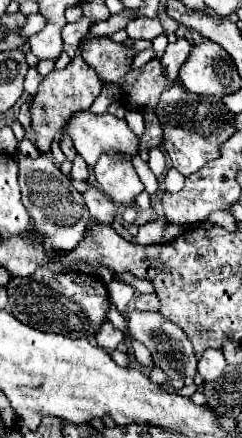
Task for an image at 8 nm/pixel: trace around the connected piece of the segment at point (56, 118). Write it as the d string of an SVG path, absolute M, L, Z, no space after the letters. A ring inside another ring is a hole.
M80 50L76 52L74 60L64 68L64 70L52 70L48 76L44 76L34 102L30 104L30 114L32 114L32 128L36 132L36 146L40 152L50 152L50 144L54 142L54 138L68 126L70 118L76 112L86 110L100 94L102 90L102 82L96 78L94 70L90 70L90 66L86 66Z

